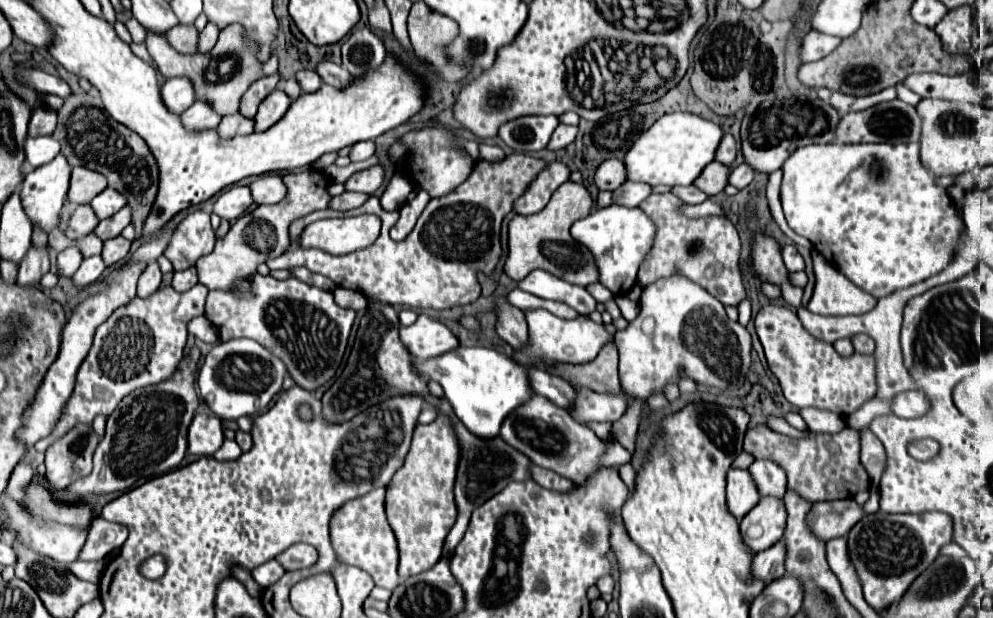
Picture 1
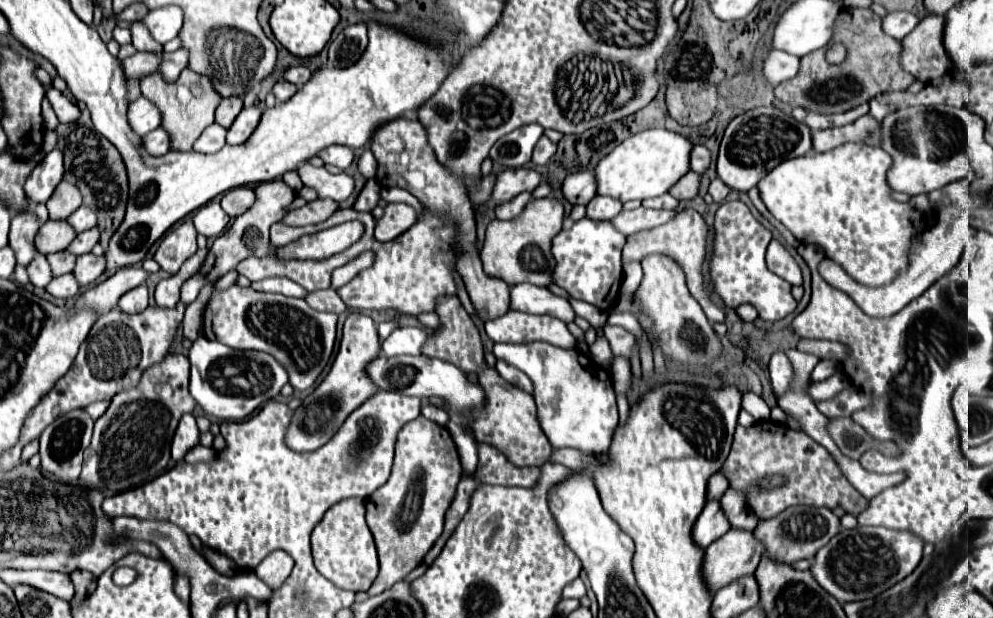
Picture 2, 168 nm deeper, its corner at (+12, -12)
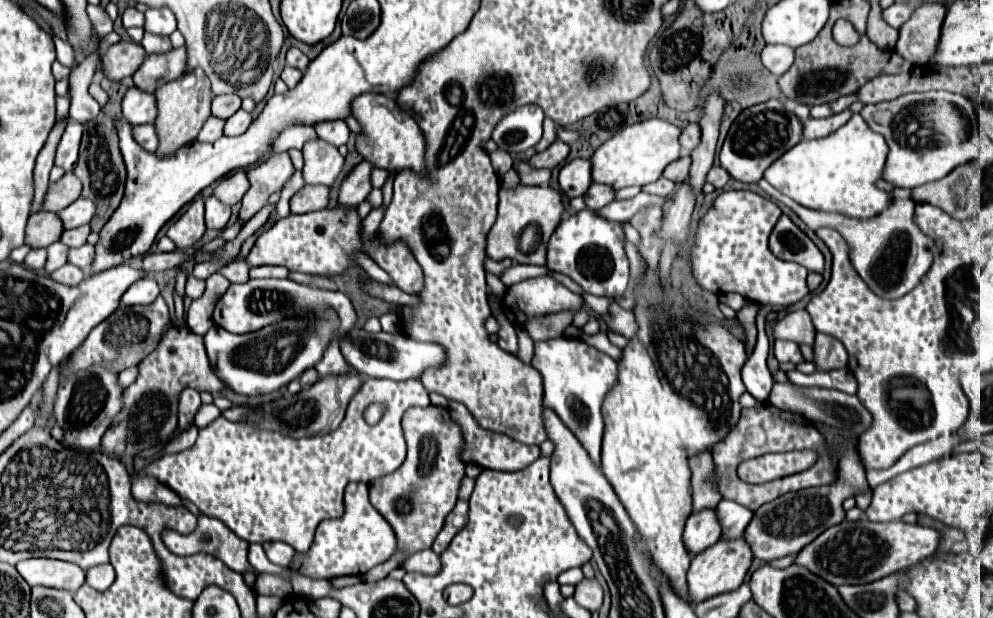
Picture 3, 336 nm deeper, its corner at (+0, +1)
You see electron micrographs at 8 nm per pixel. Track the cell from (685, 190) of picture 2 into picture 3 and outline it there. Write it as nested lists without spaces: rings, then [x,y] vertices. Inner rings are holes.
[[[683,156],[683,158],[675,160],[675,164],[669,164],[665,168],[663,176],[673,182],[683,184],[683,180],[687,180],[687,176],[689,176],[689,168],[691,168],[691,156]]]

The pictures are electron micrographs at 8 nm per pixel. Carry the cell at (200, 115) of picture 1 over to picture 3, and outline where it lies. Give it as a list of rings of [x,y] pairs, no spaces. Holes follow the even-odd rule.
[[[143,124],[143,126],[133,126],[133,136],[135,140],[139,140],[139,144],[143,148],[147,148],[147,152],[155,152],[159,146],[159,136],[153,124]]]

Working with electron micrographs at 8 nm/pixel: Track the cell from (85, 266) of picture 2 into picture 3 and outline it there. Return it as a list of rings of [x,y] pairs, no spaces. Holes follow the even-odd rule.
[[[83,244],[81,248],[69,250],[69,262],[79,266],[79,268],[89,268],[95,260],[95,246],[93,244]]]

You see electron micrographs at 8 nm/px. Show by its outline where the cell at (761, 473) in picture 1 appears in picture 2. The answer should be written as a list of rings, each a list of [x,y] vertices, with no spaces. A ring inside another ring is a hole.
[[[727,489],[727,493],[721,497],[723,501],[723,513],[727,513],[727,521],[731,521],[731,527],[735,529],[749,529],[753,531],[759,519],[747,509],[743,493],[735,489]]]

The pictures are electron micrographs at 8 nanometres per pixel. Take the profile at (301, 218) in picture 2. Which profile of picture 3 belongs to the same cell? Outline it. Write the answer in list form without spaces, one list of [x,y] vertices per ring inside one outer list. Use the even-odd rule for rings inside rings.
[[[303,186],[291,198],[291,212],[293,214],[307,214],[315,210],[323,210],[329,204],[329,188],[327,186]]]

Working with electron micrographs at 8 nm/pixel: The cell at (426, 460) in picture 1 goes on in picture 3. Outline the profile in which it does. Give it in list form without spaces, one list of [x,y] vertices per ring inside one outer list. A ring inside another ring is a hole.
[[[441,406],[409,408],[403,416],[403,432],[407,440],[405,462],[393,474],[373,480],[369,484],[371,504],[391,524],[397,536],[397,552],[387,562],[363,574],[365,582],[377,582],[387,578],[387,574],[399,568],[409,556],[425,548],[431,548],[433,540],[443,528],[447,514],[453,510],[457,502],[461,480],[465,478],[465,464],[463,460],[459,460],[465,442],[461,428],[451,420],[449,410]]]

